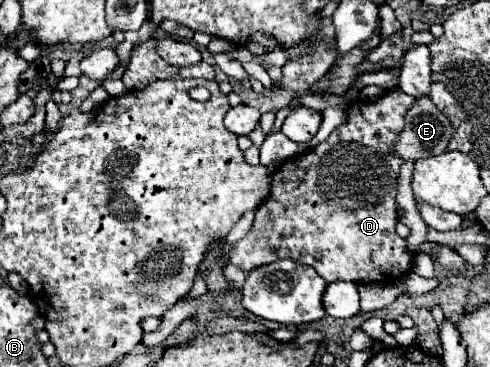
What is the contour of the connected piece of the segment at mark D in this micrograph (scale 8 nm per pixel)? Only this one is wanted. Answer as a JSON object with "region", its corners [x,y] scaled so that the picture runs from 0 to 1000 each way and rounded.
{"region":[[[816,240],[792,245],[763,272],[718,272],[706,300],[706,332],[694,338],[669,381],[637,403],[633,414],[608,420],[580,436],[555,480],[555,523],[535,561],[522,572],[522,594],[506,638],[478,665],[469,714],[457,730],[465,796],[490,796],[502,752],[551,714],[596,703],[604,714],[641,725],[665,768],[714,763],[739,768],[804,768],[829,747],[841,725],[841,692],[829,676],[829,654],[804,627],[812,605],[808,529],[820,431],[808,420],[804,392],[812,360],[824,349],[824,311],[845,283],[845,262]]]}

